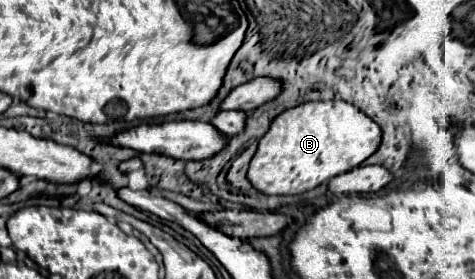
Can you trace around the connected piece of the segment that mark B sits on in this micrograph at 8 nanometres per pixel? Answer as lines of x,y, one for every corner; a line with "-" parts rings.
325,100
309,102
281,112
249,164
247,180
267,196
293,196
309,192
333,176
345,174
363,164
381,144
381,128
353,104

